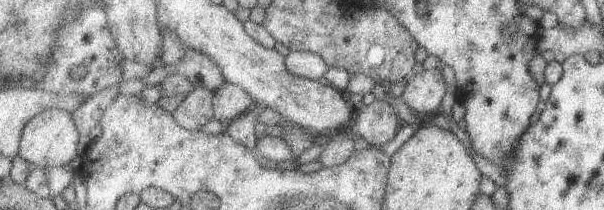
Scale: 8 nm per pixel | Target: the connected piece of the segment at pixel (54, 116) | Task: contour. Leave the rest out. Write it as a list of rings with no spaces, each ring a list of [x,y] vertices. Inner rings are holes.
[[[61,108],[46,109],[26,125],[20,155],[31,166],[65,167],[79,157],[79,141],[81,141],[81,131],[73,113]]]

